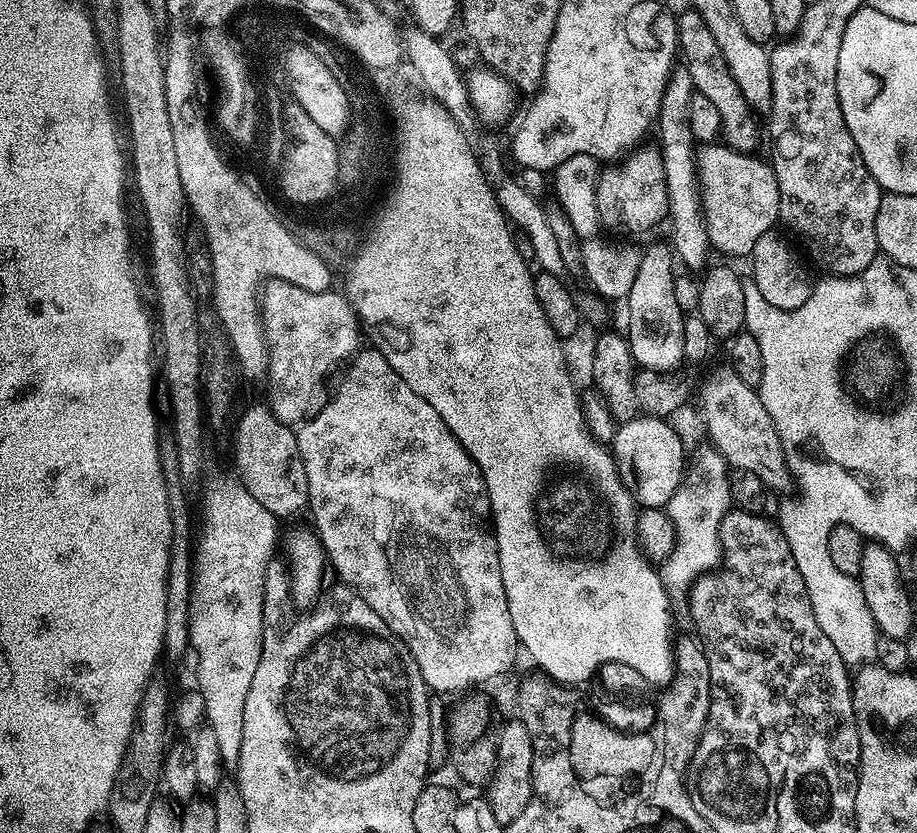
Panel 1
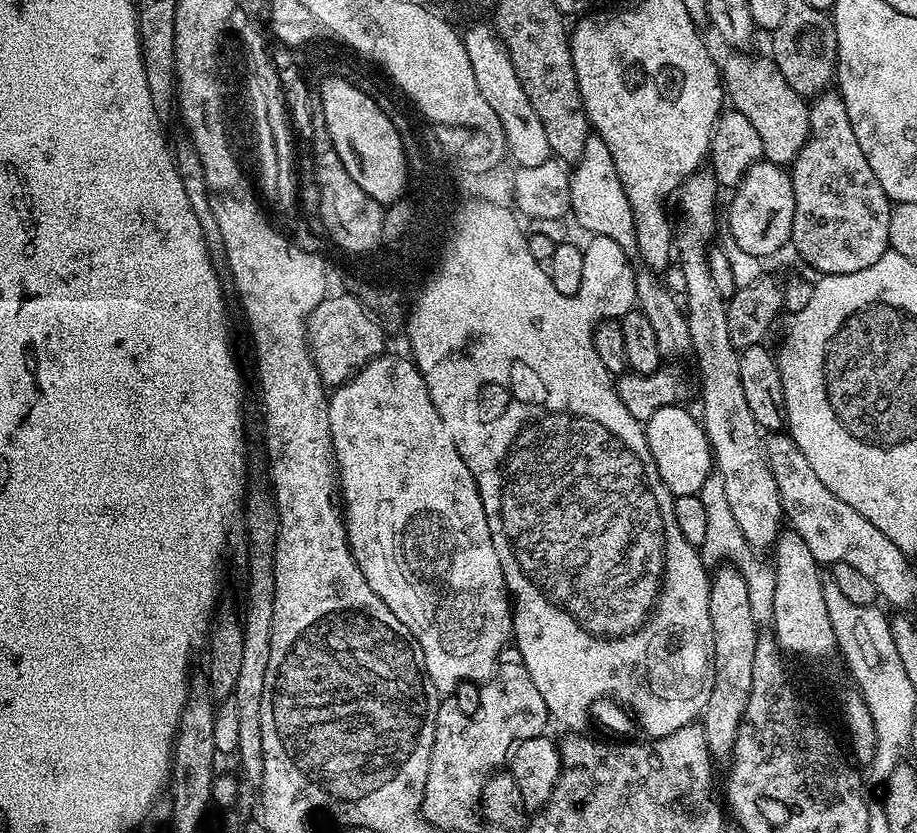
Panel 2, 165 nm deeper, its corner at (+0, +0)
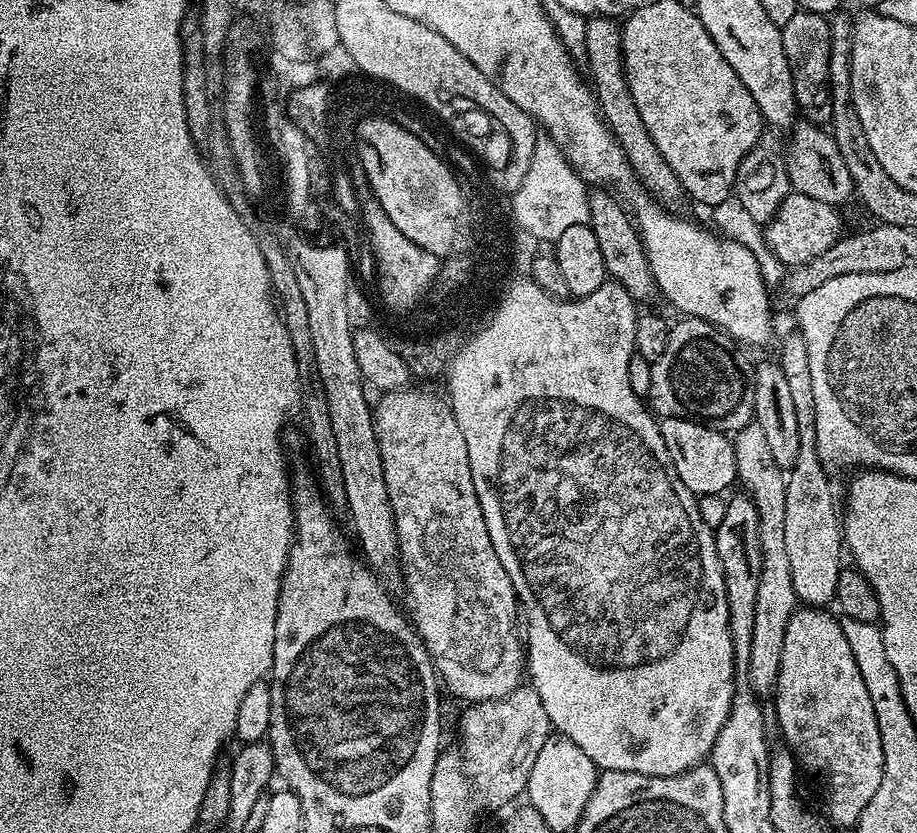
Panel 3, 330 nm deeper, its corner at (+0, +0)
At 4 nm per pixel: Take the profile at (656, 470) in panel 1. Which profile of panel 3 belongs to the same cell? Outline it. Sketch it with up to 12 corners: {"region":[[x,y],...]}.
{"region":[[693,420],[660,433],[678,478],[697,498],[737,483],[732,441]]}

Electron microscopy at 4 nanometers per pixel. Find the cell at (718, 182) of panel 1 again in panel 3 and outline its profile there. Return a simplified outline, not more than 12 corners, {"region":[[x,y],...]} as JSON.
{"region":[[789,191],[763,225],[785,266],[818,258],[842,235],[831,204]]}

